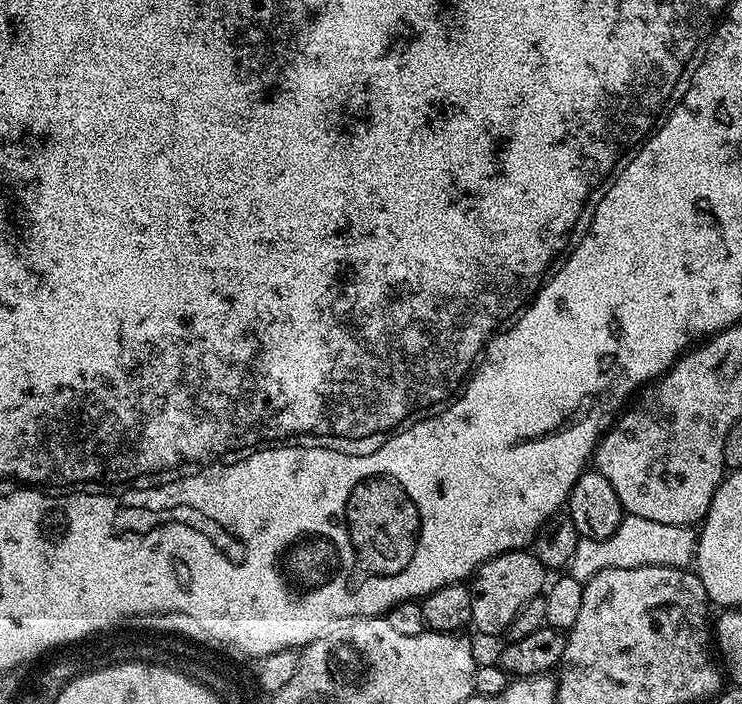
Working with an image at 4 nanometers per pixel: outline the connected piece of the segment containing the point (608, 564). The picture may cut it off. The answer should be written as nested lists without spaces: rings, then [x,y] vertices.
[[[625,515],[618,530],[609,538],[600,540],[582,538],[570,566],[576,578],[582,582],[606,569],[634,569],[648,565],[687,567],[695,557],[697,539],[697,533],[687,525],[670,526],[669,523]]]

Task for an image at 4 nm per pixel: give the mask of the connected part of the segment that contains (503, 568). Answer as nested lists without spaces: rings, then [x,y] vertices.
[[[521,550],[519,552],[500,552],[494,558],[490,558],[482,567],[476,569],[470,580],[472,589],[472,622],[471,627],[477,628],[484,636],[501,636],[507,633],[510,622],[514,622],[514,614],[530,602],[530,598],[541,595],[546,588],[546,570],[542,562],[538,562],[535,551]]]

